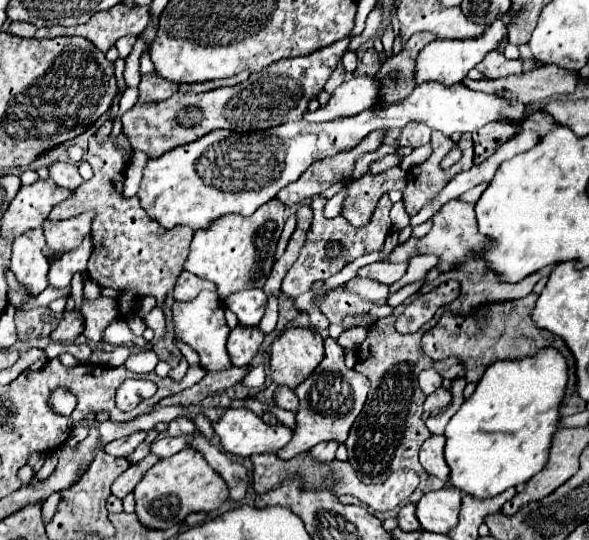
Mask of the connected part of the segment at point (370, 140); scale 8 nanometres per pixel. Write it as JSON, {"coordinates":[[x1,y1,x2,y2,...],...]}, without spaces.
{"coordinates":[[374,131,374,135,368,135,366,139,362,139,362,143,358,143,350,151,340,151,338,155,334,155,334,159,322,159,318,163,312,163,300,175,298,181,282,187,282,191,278,191,276,197,286,207,292,207,302,203,304,199,320,195,322,191,336,183,342,183,342,175,350,175,354,159,358,159,358,155,366,155,366,151,376,151,382,145,386,133,388,131]]}

